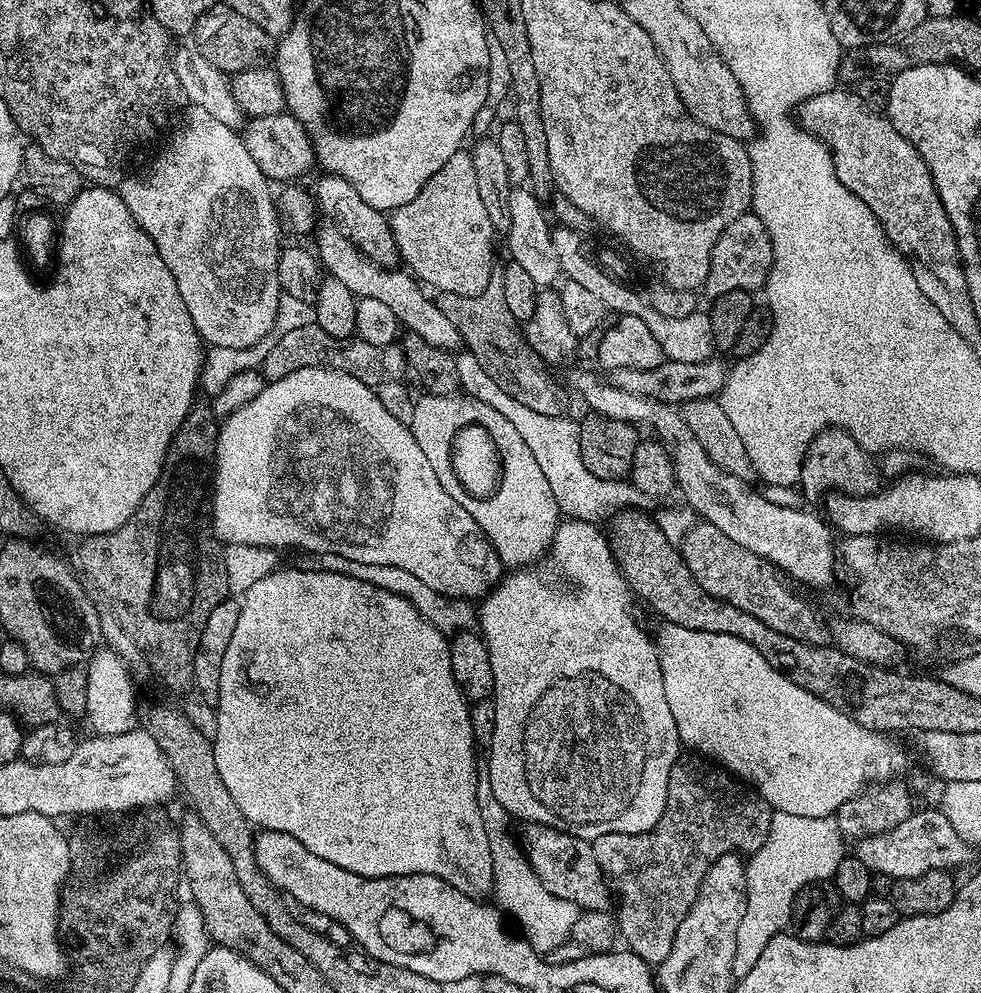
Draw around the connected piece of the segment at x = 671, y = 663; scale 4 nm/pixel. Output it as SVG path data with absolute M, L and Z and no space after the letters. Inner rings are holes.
M667 622L661 623L659 626L661 628L654 632L654 639L664 675L664 685L668 691L670 714L674 714L674 726L678 726L681 745L685 749L715 762L719 767L731 773L733 777L739 778L775 811L786 814L802 814L802 818L835 816L841 806L850 802L850 798L859 796L865 788L875 785L877 782L888 782L893 778L903 777L900 775L903 774L904 767L908 764L908 756L892 741L895 739L891 735L872 732L870 729L862 727L846 714L834 710L834 706L822 702L822 698L810 694L810 690L802 690L802 686L794 686L794 682L790 682L790 678L786 678L781 672L774 670L774 666L770 666L770 662L766 662L766 658L762 658L762 654L758 654L758 650L754 646L750 646L750 642L744 642L742 638L736 638L734 634L690 630L686 626Z

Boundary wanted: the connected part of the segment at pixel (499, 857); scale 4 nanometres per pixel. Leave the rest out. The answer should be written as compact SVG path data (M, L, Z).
M487 779L478 780L478 810L482 810L482 822L486 826L486 838L490 842L490 854L494 862L496 880L492 883L492 892L496 896L495 903L501 912L513 912L520 919L519 927L535 952L543 954L562 946L570 939L582 909L574 902L566 902L566 898L550 894L550 890L542 886L538 874L522 851L521 841L512 837L513 817L508 815L502 802L494 798L494 790Z

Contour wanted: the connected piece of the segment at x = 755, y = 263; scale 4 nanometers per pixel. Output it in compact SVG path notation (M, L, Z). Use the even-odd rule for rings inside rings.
M749 210L743 212L714 242L714 250L710 254L710 272L706 274L706 282L702 289L703 295L715 298L722 294L730 294L730 290L742 290L743 292L759 293L768 281L770 266L774 258L772 239L755 212Z

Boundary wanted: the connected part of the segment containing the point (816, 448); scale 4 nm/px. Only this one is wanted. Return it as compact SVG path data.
M824 428L808 443L800 471L799 491L804 491L806 499L817 501L833 492L843 492L845 496L868 496L871 492L879 492L882 481L876 477L872 460L873 453L854 442L849 432L843 428Z

